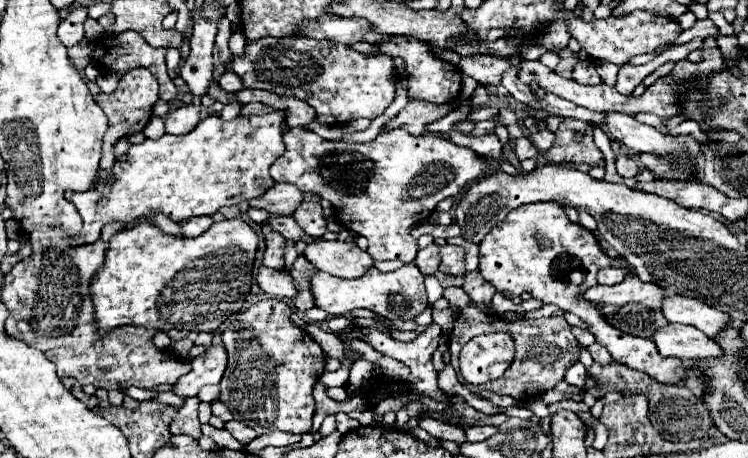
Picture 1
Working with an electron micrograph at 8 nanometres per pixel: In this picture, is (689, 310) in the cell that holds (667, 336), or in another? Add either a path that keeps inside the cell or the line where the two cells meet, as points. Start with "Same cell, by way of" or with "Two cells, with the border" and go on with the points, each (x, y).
Two cells, with the border (669, 322), (691, 325), (692, 327), (696, 327), (696, 329), (700, 329), (700, 331), (703, 331), (706, 335), (708, 335), (708, 337), (714, 338)

